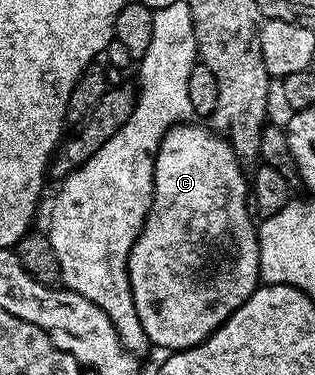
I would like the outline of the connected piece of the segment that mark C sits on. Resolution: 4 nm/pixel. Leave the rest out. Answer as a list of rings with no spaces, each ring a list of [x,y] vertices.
[[[203,123],[174,125],[161,139],[161,147],[155,157],[155,194],[151,200],[143,229],[131,248],[127,264],[127,274],[133,291],[133,303],[137,307],[141,327],[145,327],[145,335],[149,335],[152,346],[159,348],[160,345],[161,348],[167,349],[166,351],[178,351],[191,349],[193,346],[201,344],[212,333],[217,332],[227,322],[229,315],[233,315],[233,311],[237,311],[237,307],[241,307],[241,303],[245,303],[245,299],[249,299],[249,295],[253,295],[259,288],[261,284],[259,279],[259,235],[256,222],[254,220],[251,222],[253,209],[249,204],[249,177],[248,174],[243,174],[243,165],[244,162],[237,156],[235,148],[227,139],[220,137],[214,129]]]

